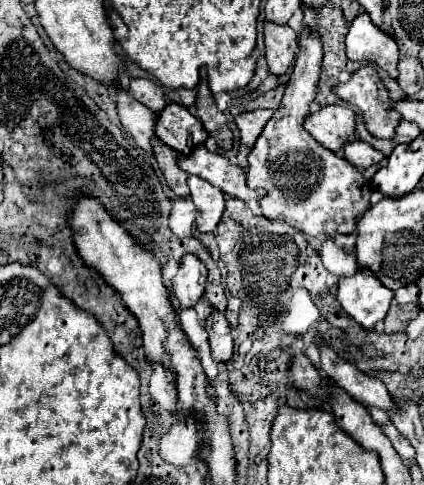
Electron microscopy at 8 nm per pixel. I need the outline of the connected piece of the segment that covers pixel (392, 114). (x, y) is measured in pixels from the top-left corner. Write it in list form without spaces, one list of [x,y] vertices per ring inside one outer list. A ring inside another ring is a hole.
[[[371,66],[355,70],[345,84],[331,88],[335,96],[351,104],[363,114],[367,130],[377,138],[393,138],[401,116],[391,108],[387,88]]]

